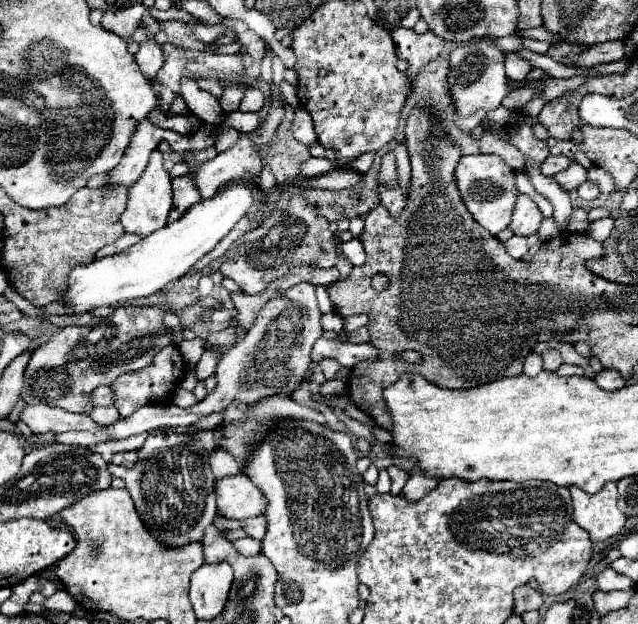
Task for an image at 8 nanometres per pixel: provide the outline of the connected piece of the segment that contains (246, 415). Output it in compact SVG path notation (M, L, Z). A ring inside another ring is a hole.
M269 397L269 399L263 399L257 403L257 407L253 411L247 411L247 405L239 403L239 407L235 405L235 401L227 407L225 411L225 421L221 425L225 437L223 441L219 443L221 447L225 447L241 465L243 461L247 459L247 453L263 439L263 435L269 431L269 421L273 419L287 419L287 417L295 417L295 419L311 419L311 421L317 421L317 423L325 423L325 417L323 413L319 413L317 409L311 409L311 407L301 407L297 405L293 399L289 397Z

